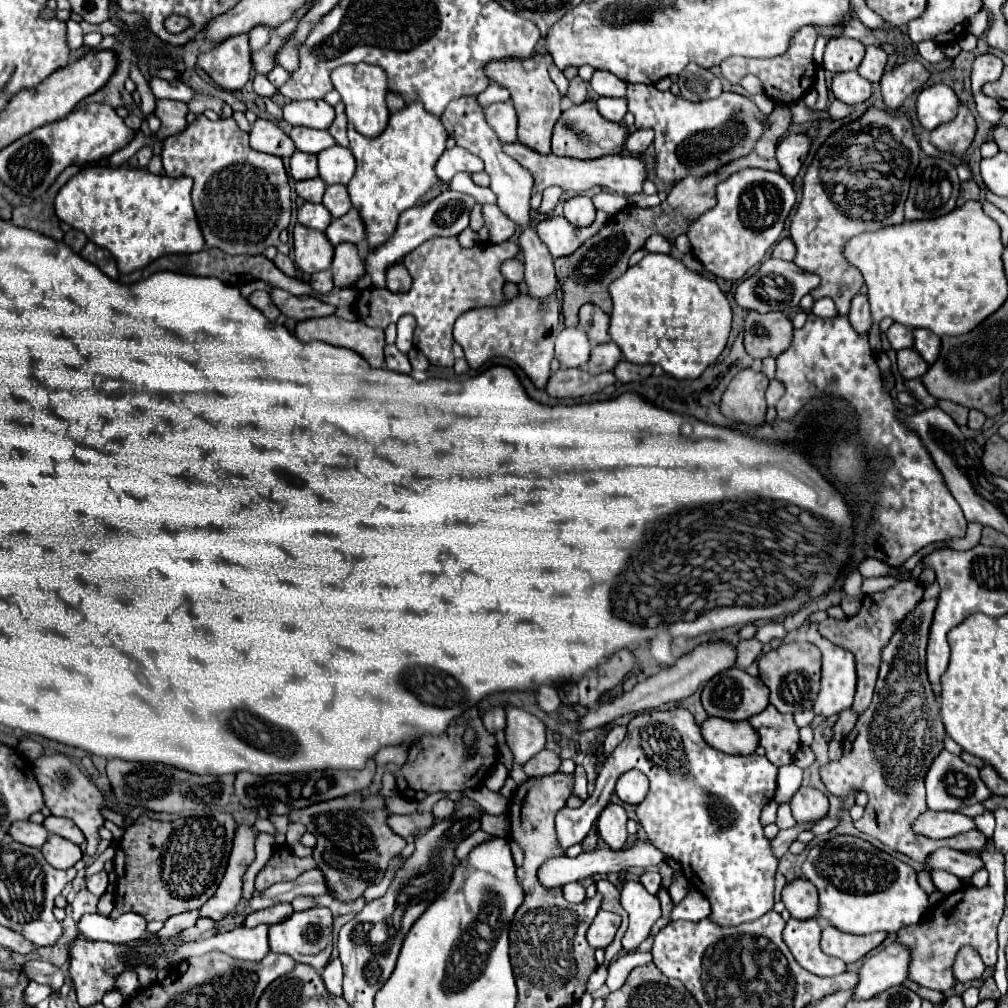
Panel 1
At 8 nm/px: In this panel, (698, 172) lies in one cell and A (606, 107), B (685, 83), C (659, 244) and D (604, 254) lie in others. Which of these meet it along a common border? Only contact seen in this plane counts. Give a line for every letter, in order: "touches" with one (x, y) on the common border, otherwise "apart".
A: touches (626, 104)
B: touches (700, 101)
C: apart
D: touches (713, 172)

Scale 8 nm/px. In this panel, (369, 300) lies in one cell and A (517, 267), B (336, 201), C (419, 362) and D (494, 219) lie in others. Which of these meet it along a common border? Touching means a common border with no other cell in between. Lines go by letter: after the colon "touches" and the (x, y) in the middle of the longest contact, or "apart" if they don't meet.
A: touches (502, 263)
B: apart
C: touches (423, 354)
D: touches (499, 242)

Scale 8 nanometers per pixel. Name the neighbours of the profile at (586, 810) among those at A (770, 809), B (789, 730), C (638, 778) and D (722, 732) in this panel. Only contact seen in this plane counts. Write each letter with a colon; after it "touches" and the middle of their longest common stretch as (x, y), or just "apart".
A: touches (761, 812)
B: touches (771, 761)
C: touches (639, 771)
D: touches (720, 749)

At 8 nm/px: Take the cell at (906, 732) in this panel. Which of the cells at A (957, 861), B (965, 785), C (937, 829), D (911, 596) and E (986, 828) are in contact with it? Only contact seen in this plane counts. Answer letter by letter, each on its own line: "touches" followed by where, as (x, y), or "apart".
A: touches (942, 847)
B: touches (925, 776)
C: touches (932, 837)
D: touches (887, 644)
E: touches (981, 833)

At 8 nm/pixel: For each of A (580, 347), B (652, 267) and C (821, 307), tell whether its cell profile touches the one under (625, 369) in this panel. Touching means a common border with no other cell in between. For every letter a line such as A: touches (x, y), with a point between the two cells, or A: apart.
A: apart
B: touches (637, 363)
C: apart

